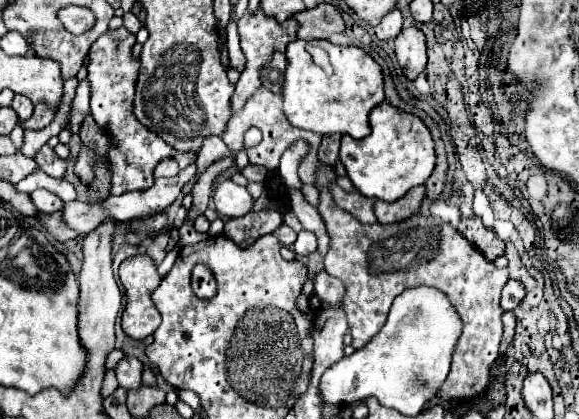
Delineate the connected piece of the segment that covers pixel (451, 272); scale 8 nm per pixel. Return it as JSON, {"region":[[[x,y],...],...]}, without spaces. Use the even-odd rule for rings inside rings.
{"region":[[[321,187],[319,193],[321,203],[317,209],[331,237],[331,249],[325,257],[325,271],[341,279],[345,285],[341,307],[349,319],[349,333],[353,337],[351,347],[361,349],[379,333],[387,321],[391,303],[399,293],[419,285],[435,287],[449,297],[463,323],[461,337],[451,355],[451,371],[437,391],[437,397],[441,401],[477,397],[487,387],[491,367],[499,357],[499,341],[503,333],[503,309],[499,299],[503,285],[509,281],[507,269],[495,267],[495,263],[487,261],[483,253],[477,251],[455,227],[437,217],[413,215],[411,219],[391,225],[363,225],[333,203],[327,187]],[[395,251],[421,251],[421,263],[417,267],[409,265],[395,269]]]}

